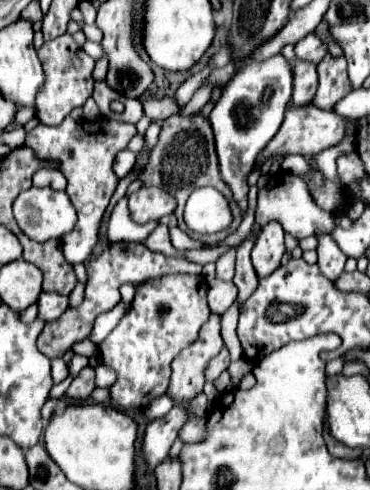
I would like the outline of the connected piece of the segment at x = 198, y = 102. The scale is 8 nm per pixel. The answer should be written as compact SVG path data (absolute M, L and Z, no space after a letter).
M211 84L207 87L198 89L191 100L183 107L179 114L185 116L197 112L210 100L214 89L220 86L221 84Z

